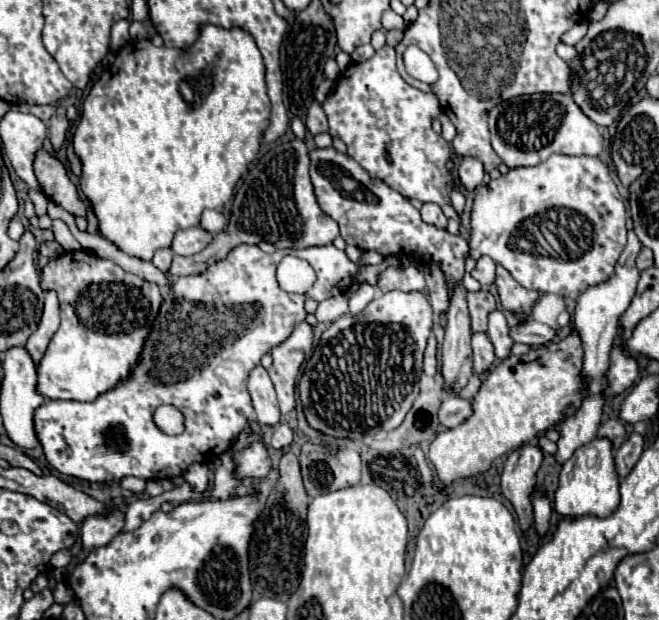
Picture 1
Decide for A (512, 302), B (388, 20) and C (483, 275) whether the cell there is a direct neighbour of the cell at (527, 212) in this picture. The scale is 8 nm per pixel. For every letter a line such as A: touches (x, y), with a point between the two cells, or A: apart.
A: touches (517, 281)
B: apart
C: touches (487, 256)

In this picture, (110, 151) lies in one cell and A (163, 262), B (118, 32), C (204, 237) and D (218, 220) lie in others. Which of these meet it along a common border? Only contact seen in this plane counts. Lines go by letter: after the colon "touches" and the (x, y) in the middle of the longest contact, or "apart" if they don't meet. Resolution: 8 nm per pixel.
A: touches (159, 249)
B: touches (123, 46)
C: touches (180, 230)
D: touches (206, 209)

